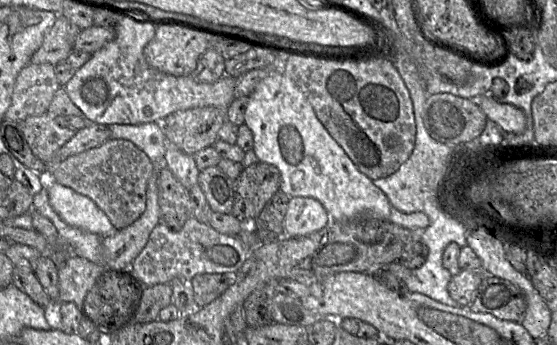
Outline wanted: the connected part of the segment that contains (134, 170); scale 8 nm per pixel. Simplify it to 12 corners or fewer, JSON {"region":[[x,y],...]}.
{"region":[[130,140],[66,158],[52,181],[120,231],[144,213],[155,167]]}

